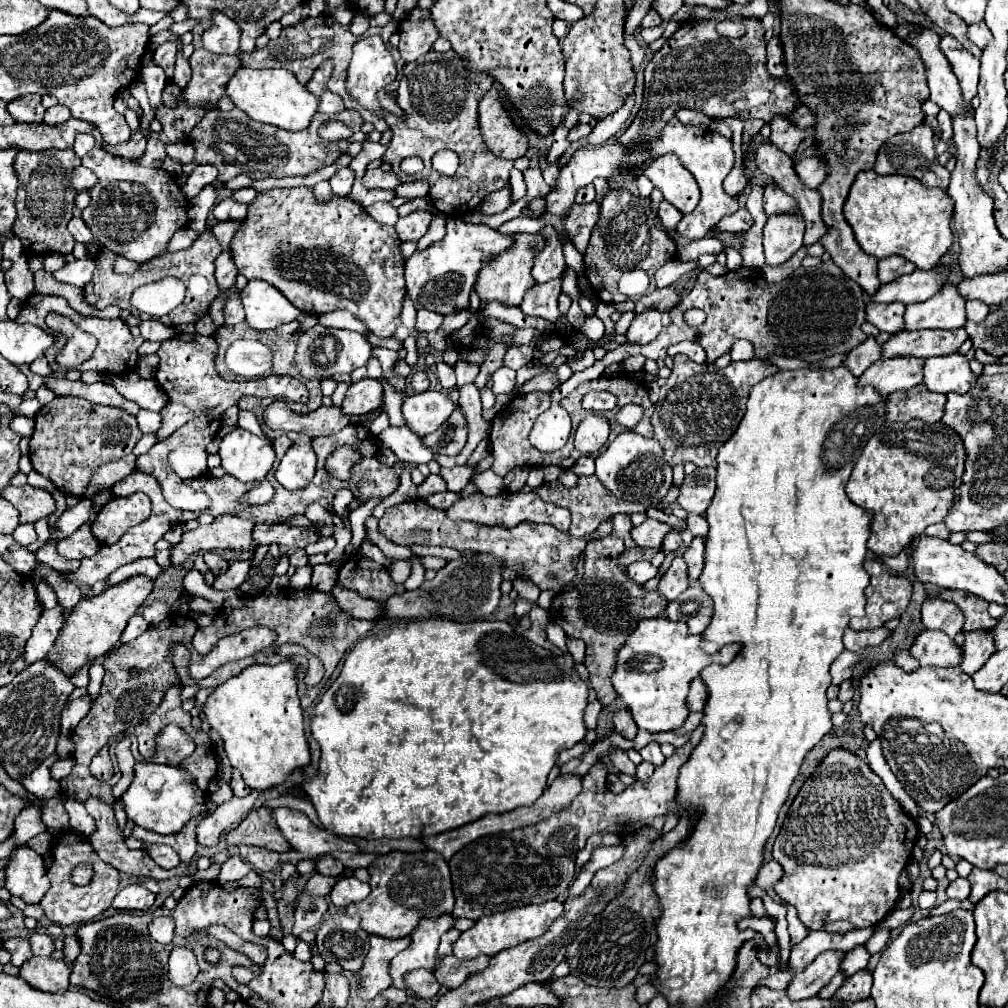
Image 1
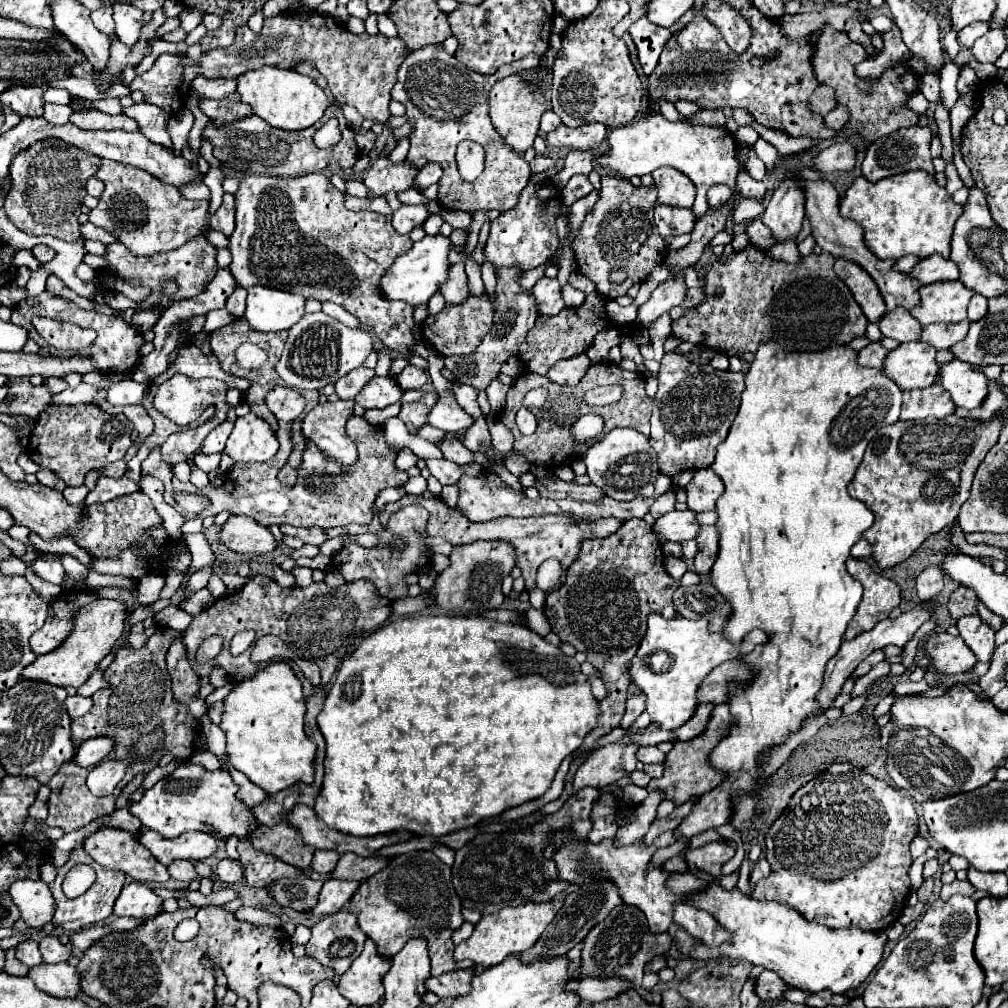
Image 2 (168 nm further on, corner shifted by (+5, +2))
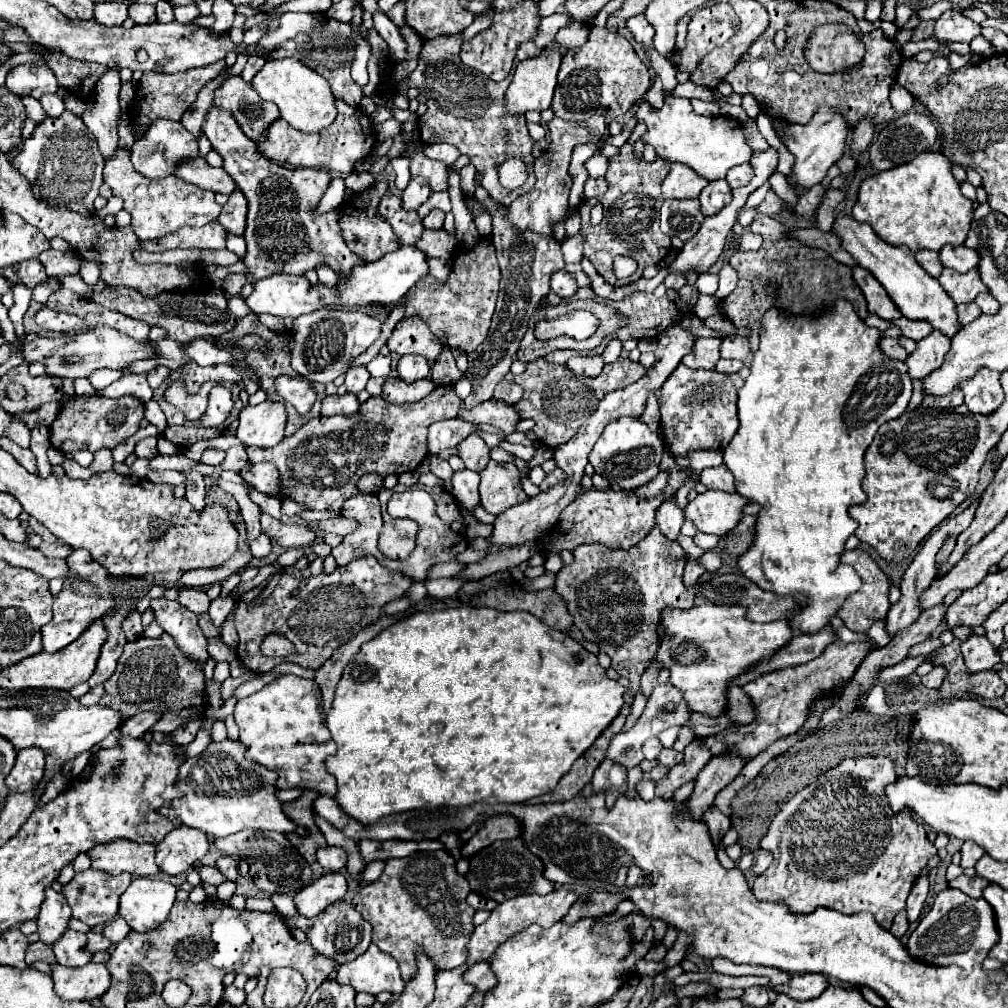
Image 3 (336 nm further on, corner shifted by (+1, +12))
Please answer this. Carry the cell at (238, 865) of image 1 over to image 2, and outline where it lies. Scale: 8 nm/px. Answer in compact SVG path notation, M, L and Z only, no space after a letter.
M223 859L219 861L217 869L215 869L217 877L223 881L223 883L237 883L241 877L243 877L243 869L237 861L233 859Z

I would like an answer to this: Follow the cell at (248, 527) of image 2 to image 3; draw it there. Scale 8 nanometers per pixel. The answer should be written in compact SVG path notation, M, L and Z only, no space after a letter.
M263 513L261 515L261 529L263 533L277 545L285 547L285 549L291 549L291 547L305 547L309 543L313 543L317 537L315 537L315 531L309 529L307 525L297 525L297 523L283 523L283 521L277 521L273 519L271 515Z

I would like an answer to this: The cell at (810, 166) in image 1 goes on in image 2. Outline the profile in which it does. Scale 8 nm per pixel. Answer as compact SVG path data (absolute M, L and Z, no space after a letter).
M833 143L821 151L815 159L815 165L821 173L829 175L835 171L853 171L857 163L857 149L851 143Z

